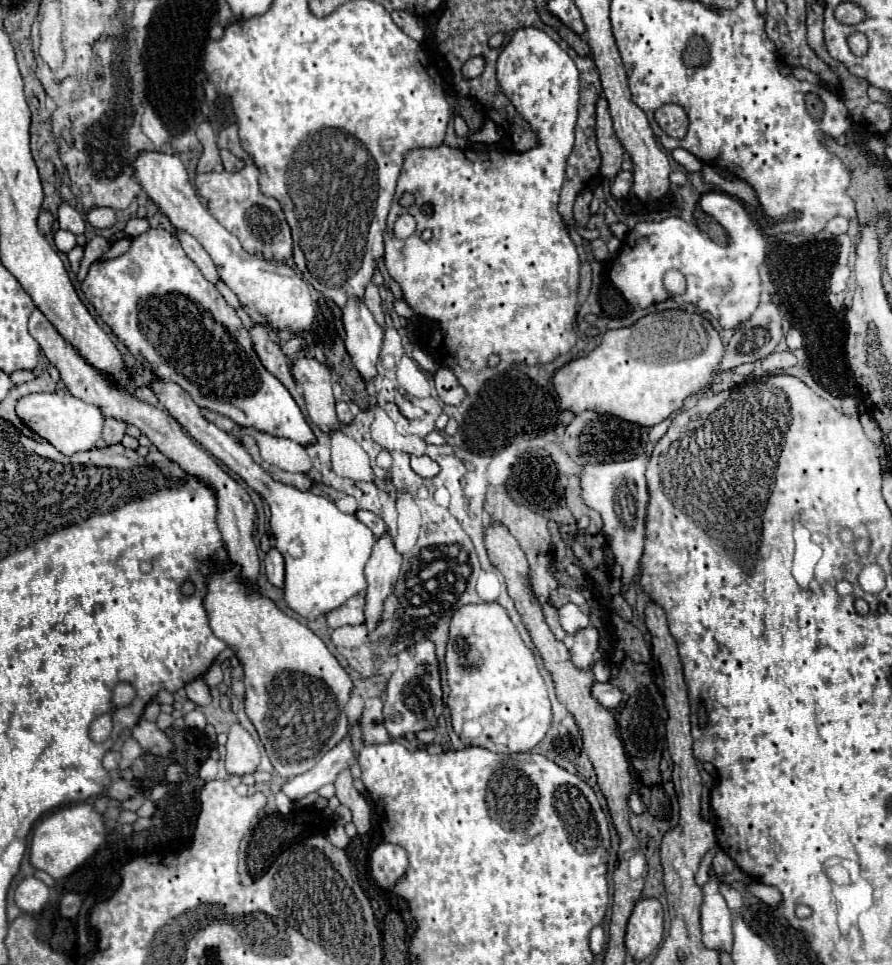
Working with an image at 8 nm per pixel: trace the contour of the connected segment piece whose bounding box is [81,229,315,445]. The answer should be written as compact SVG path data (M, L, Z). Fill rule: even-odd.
M149 229L133 237L131 247L123 255L95 261L81 283L81 291L135 359L151 367L161 381L173 381L181 385L197 405L205 409L211 407L211 411L231 417L243 427L255 427L275 437L287 437L299 445L315 441L313 431L309 429L289 391L261 365L257 353L253 351L249 331L241 325L235 309L225 303L223 295L213 283L205 281L197 265L193 265L193 261L185 255L179 239L169 231ZM217 405L233 405L233 409L217 409Z

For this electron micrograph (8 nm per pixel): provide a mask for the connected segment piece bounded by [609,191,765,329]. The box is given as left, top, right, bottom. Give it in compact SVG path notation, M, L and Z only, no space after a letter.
M705 193L701 197L701 209L727 229L729 245L723 247L709 237L701 237L697 227L693 229L693 225L679 217L667 217L659 223L641 221L623 241L619 255L613 259L609 277L631 305L649 307L669 299L663 289L663 273L667 269L679 269L687 277L687 293L675 297L675 301L680 306L691 304L699 312L709 313L723 329L735 329L747 321L759 305L759 265L765 261L765 237L749 219L743 203L727 193Z

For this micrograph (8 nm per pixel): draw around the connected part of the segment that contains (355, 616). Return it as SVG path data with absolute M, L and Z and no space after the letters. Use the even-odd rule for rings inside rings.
M355 595L347 599L341 607L327 613L327 625L329 627L341 627L341 625L363 625L365 623L365 611L363 611L363 597Z

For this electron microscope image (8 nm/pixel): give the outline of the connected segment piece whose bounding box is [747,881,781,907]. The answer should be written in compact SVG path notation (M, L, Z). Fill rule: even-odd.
M753 881L753 883L747 885L747 891L753 893L755 897L759 897L761 901L765 901L767 905L773 905L773 907L781 901L781 893L779 893L779 889L777 889L777 887L771 887L771 885L763 885L763 883Z

